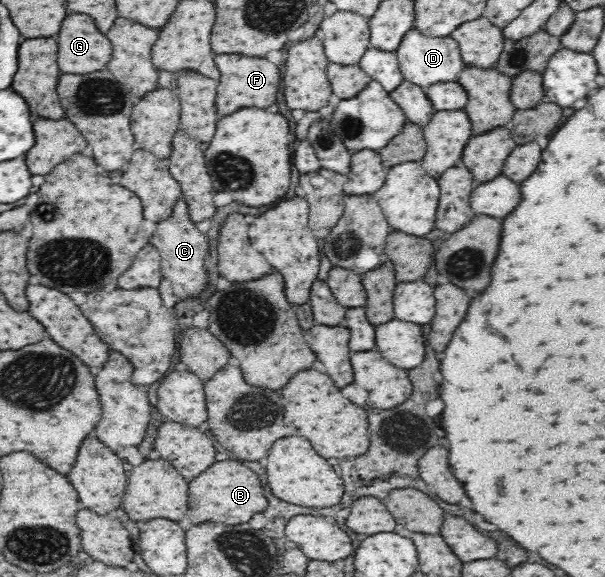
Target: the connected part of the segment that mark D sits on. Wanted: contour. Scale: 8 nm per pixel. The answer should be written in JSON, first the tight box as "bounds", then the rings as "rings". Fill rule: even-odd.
{"bounds":[395,29,465,89],"rings":[[[411,29],[409,33],[403,35],[403,41],[395,49],[395,55],[399,62],[403,79],[421,86],[423,89],[430,85],[439,83],[449,83],[449,81],[458,81],[457,73],[465,65],[459,55],[457,41],[451,37],[427,37],[419,29]]]}

